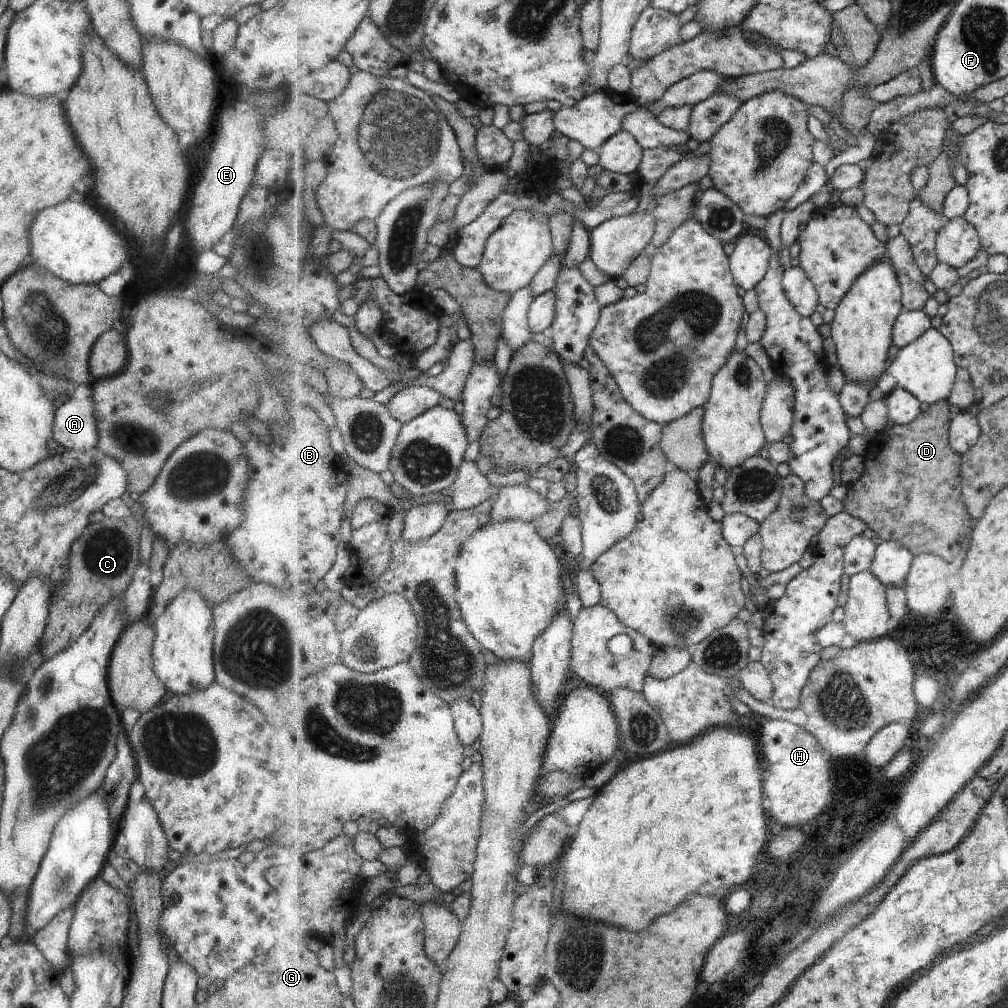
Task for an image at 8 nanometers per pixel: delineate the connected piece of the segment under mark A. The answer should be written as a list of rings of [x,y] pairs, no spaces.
[[[91,396],[76,400],[71,397],[55,409],[53,426],[51,426],[51,436],[53,441],[61,445],[66,450],[85,451],[95,447],[97,443],[97,418],[95,418],[95,408],[93,408]]]

